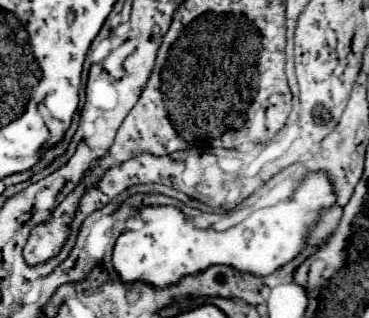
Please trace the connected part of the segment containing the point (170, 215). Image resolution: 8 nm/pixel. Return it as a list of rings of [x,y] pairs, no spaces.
[[[310,173],[290,201],[258,209],[226,231],[196,229],[174,207],[142,207],[138,217],[144,221],[144,229],[126,231],[118,237],[112,263],[124,281],[146,281],[154,287],[166,287],[184,275],[218,263],[252,275],[268,275],[304,249],[308,229],[318,221],[320,209],[330,205],[334,205],[334,193],[328,177],[324,173]]]

